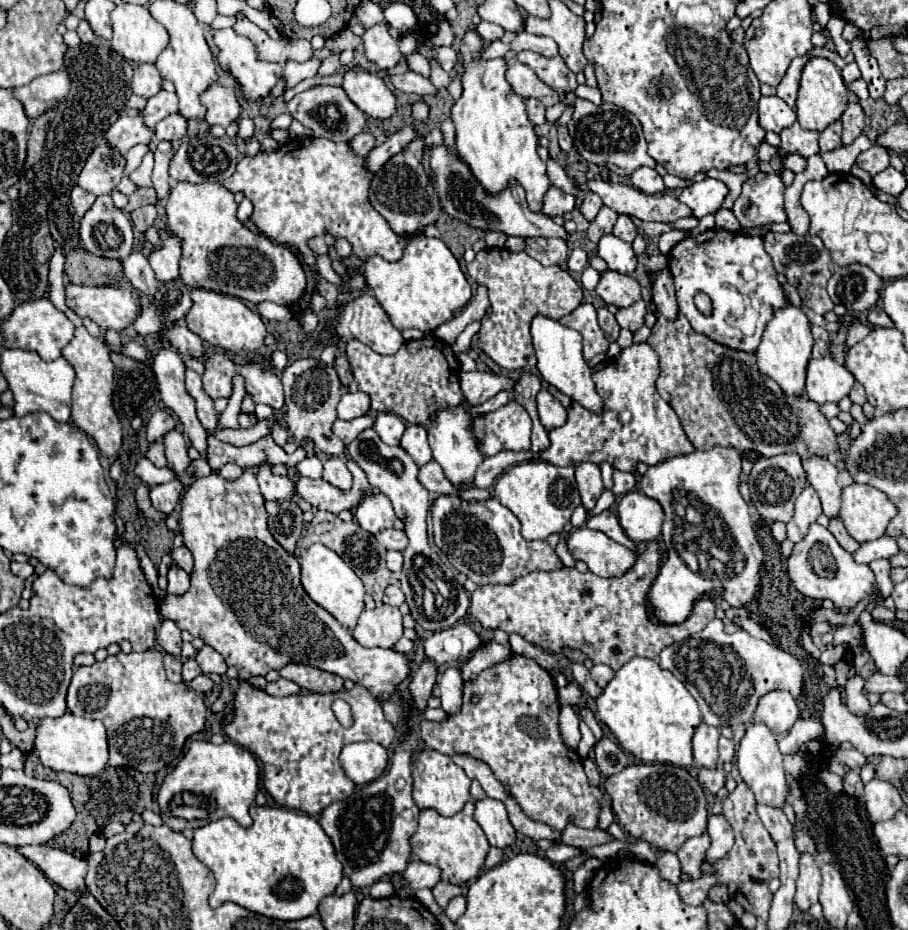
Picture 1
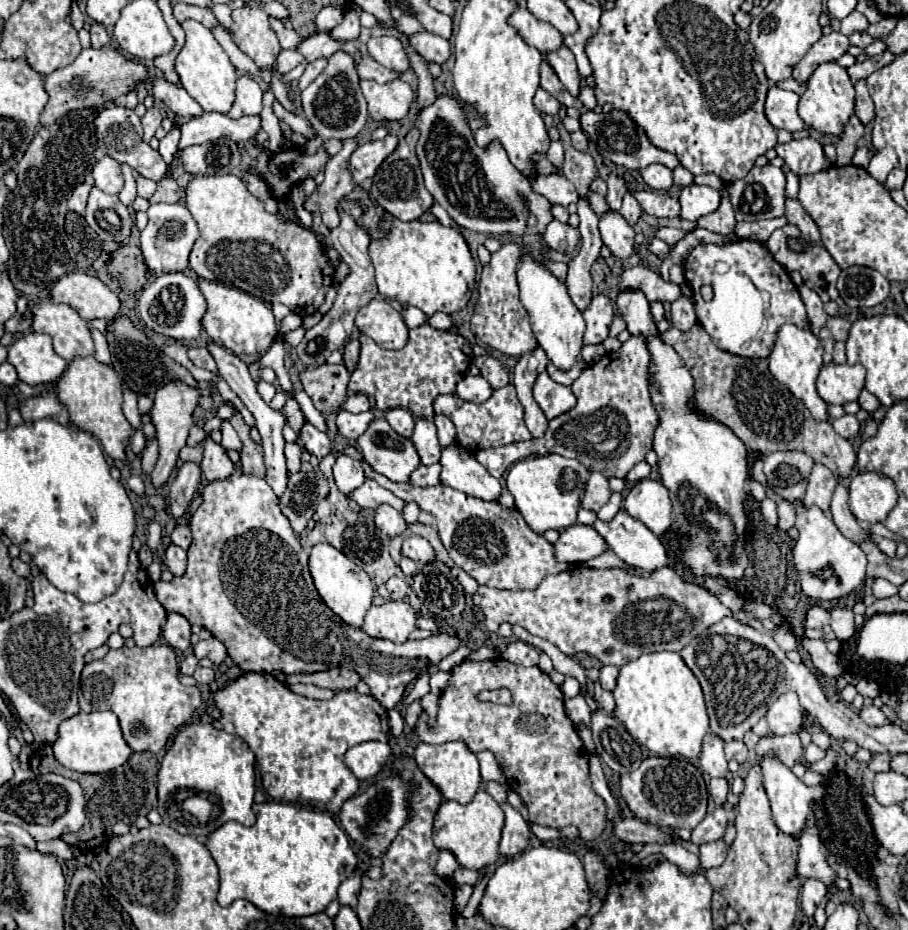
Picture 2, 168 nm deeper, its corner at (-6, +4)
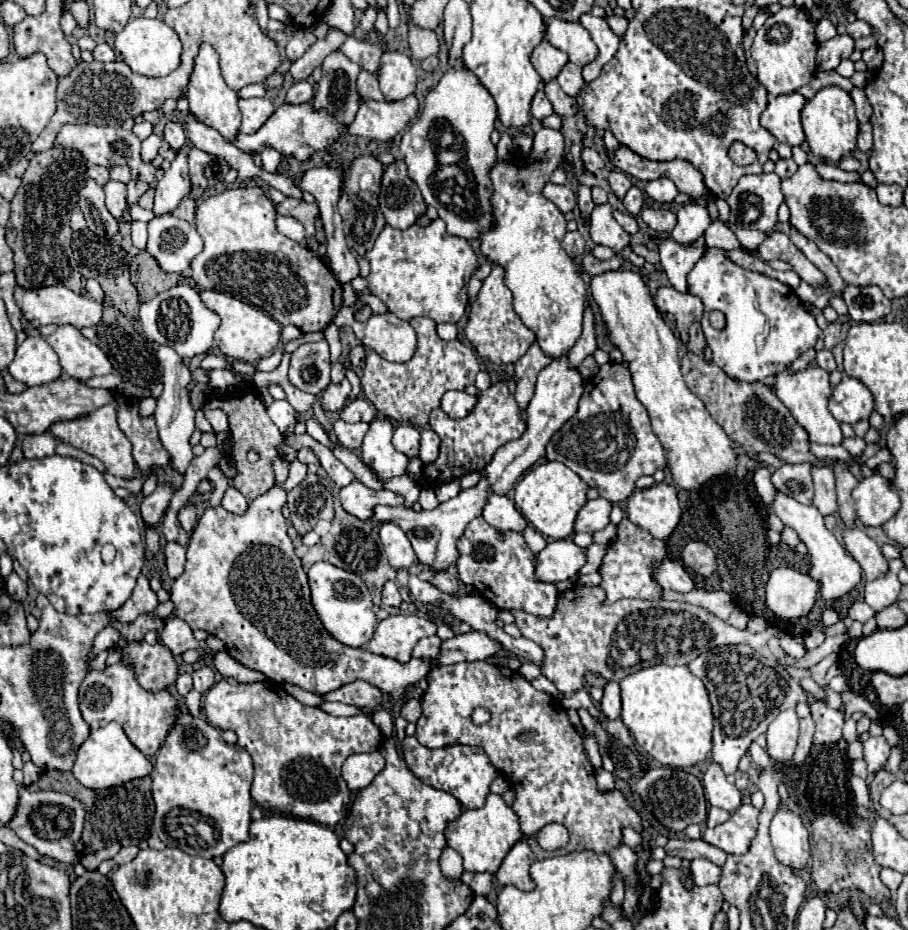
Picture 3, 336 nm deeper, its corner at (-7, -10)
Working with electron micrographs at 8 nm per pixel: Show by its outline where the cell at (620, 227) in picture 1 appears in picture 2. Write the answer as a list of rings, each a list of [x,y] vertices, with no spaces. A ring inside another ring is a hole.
[[[625,194],[623,198],[623,206],[621,206],[621,216],[627,220],[627,224],[635,226],[639,216],[641,216],[641,206],[639,202],[633,198],[633,194]]]

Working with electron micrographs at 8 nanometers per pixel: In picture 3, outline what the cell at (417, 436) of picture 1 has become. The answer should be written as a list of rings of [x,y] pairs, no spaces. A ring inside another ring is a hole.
[[[424,428],[422,432],[422,440],[420,440],[420,460],[424,464],[430,464],[438,458],[438,450],[440,450],[440,438],[434,430]]]

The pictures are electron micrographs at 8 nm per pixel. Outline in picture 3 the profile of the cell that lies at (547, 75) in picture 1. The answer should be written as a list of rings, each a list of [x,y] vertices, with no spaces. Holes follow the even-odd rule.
[[[568,62],[564,68],[562,68],[562,72],[558,74],[558,84],[560,84],[560,88],[568,94],[568,96],[578,96],[580,92],[582,92],[582,88],[584,88],[584,78],[582,78],[582,74],[580,74],[580,66],[576,66],[576,64],[572,64],[572,62]]]

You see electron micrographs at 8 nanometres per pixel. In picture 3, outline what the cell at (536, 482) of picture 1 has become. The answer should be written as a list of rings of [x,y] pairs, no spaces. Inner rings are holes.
[[[542,462],[536,464],[530,472],[524,474],[524,478],[514,488],[514,500],[518,510],[524,514],[524,518],[546,538],[550,540],[562,540],[570,538],[574,532],[574,520],[578,510],[586,504],[586,492],[588,484],[572,472],[562,462]]]

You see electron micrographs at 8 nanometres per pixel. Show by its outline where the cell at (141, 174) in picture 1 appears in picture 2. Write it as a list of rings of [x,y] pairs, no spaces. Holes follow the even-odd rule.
[[[125,106],[101,110],[101,114],[95,120],[95,126],[97,126],[97,144],[105,154],[116,159],[120,164],[129,164],[149,180],[159,182],[163,176],[167,176],[167,164],[163,162],[159,152],[155,152],[149,144],[143,142],[143,126],[135,110],[129,110]]]

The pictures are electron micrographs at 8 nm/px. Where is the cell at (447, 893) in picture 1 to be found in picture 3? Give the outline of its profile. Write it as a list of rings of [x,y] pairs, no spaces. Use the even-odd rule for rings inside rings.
[[[464,872],[462,882],[468,884],[478,896],[488,896],[492,890],[492,876],[488,872]]]

